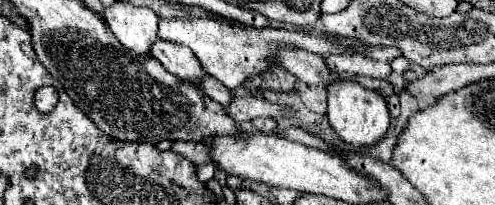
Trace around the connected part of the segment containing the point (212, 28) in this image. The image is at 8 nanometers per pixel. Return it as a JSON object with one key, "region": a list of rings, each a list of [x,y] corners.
{"region":[[[171,18],[159,20],[159,32],[157,36],[161,40],[173,42],[187,46],[195,58],[201,62],[201,68],[205,74],[217,78],[225,88],[235,90],[245,82],[245,78],[255,76],[257,72],[263,72],[271,60],[271,52],[277,50],[279,46],[283,48],[295,48],[307,50],[320,56],[327,54],[354,54],[353,50],[347,50],[331,40],[319,39],[309,36],[301,30],[281,30],[281,28],[267,28],[267,30],[257,30],[257,28],[231,28],[225,22],[213,20],[213,18]]]}

